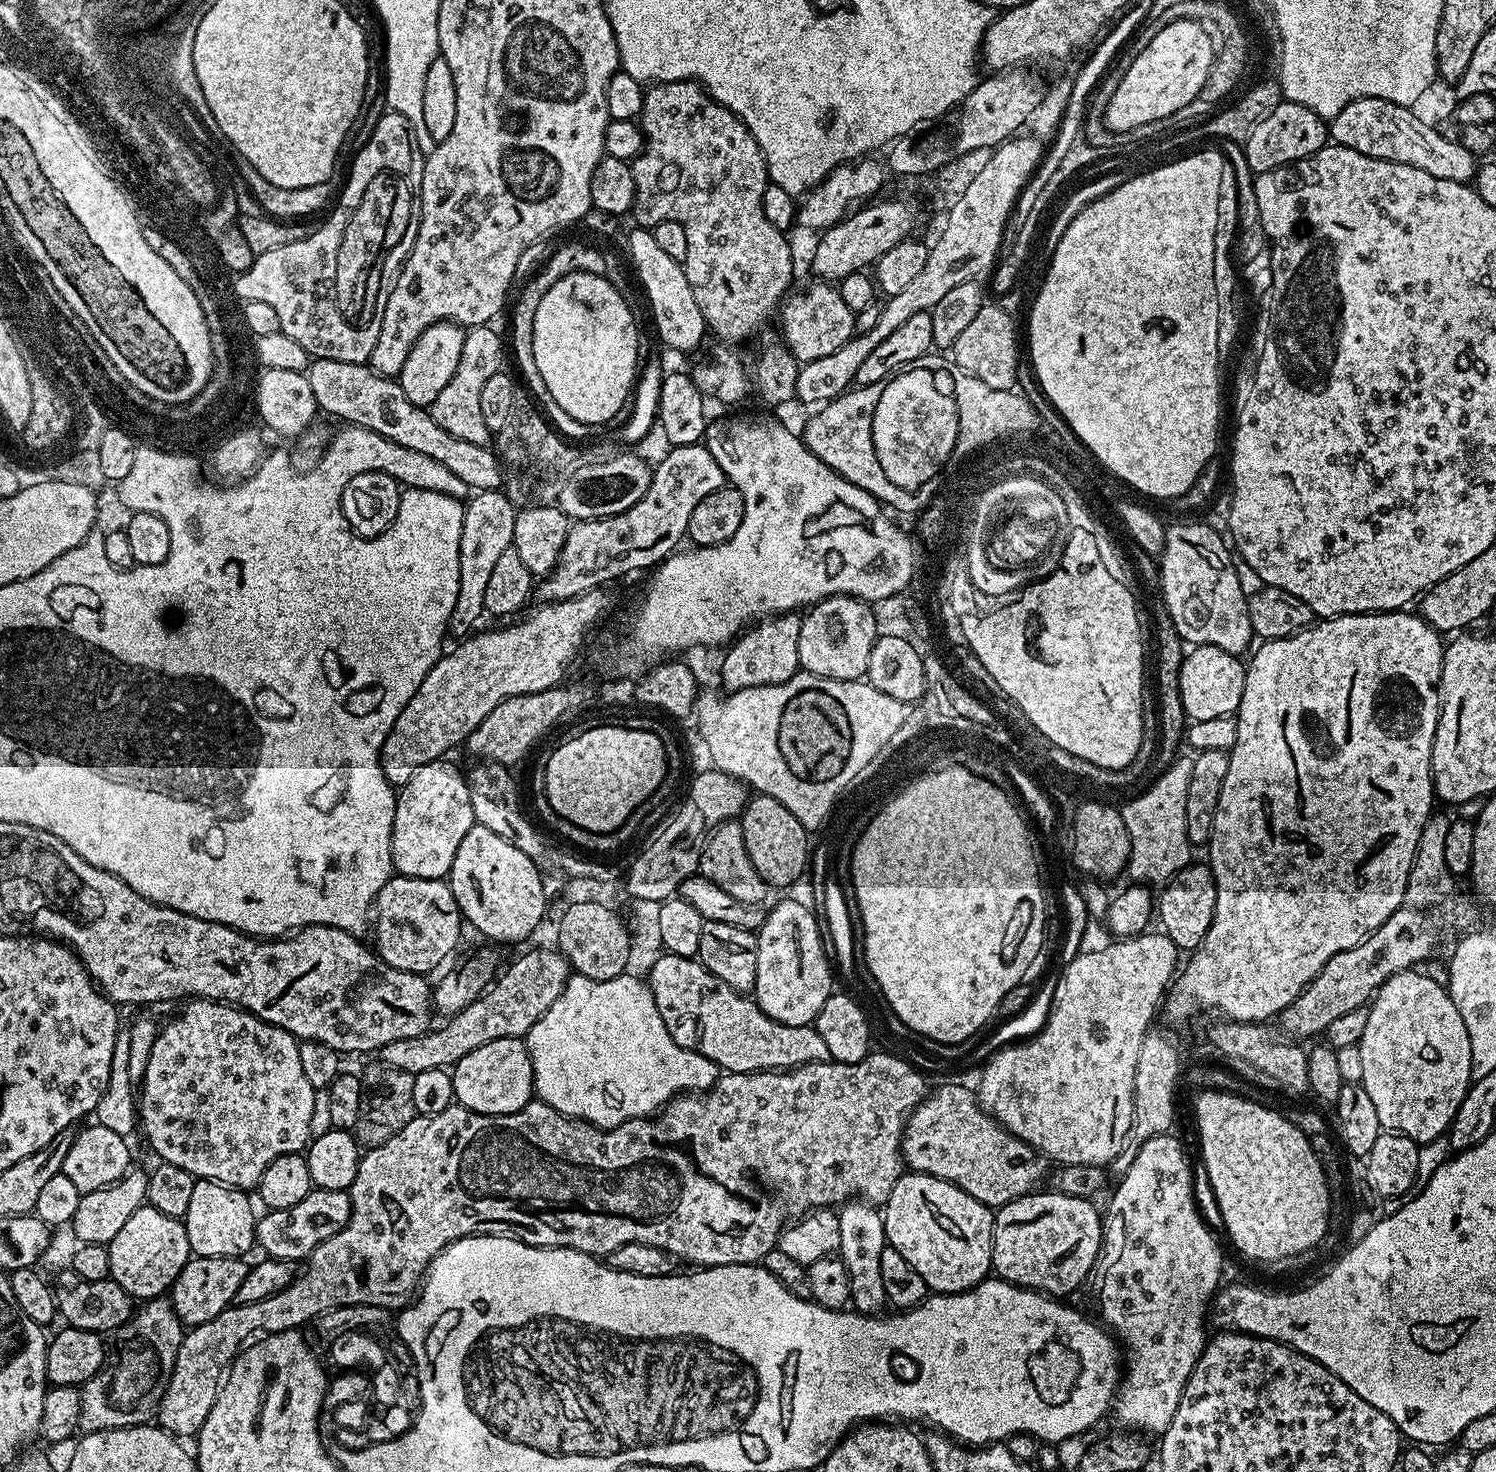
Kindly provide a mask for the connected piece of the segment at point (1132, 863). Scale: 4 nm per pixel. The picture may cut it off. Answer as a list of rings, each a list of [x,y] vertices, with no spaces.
[[[1186,754],[1177,755],[1172,761],[1171,766],[1165,772],[1159,773],[1155,778],[1156,781],[1145,790],[1141,796],[1136,796],[1128,805],[1122,808],[1125,820],[1126,830],[1132,839],[1130,846],[1130,854],[1127,875],[1132,875],[1133,881],[1139,882],[1145,886],[1163,886],[1176,875],[1181,872],[1187,864],[1193,863],[1194,846],[1188,840],[1186,834],[1186,790],[1190,786],[1190,770],[1192,769],[1192,756]]]

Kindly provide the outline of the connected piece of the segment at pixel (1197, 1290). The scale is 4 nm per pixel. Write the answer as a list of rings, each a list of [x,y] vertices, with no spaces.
[[[1176,1134],[1155,1136],[1143,1141],[1136,1153],[1131,1153],[1128,1168],[1119,1177],[1120,1185],[1112,1192],[1108,1200],[1108,1209],[1102,1212],[1102,1231],[1100,1233],[1100,1253],[1092,1268],[1090,1285],[1096,1291],[1096,1300],[1100,1303],[1099,1319],[1110,1329],[1111,1335],[1128,1351],[1122,1360],[1122,1379],[1117,1387],[1116,1395],[1110,1409],[1111,1415],[1121,1429],[1135,1430],[1141,1434],[1163,1434],[1170,1426],[1170,1418],[1174,1418],[1174,1410],[1178,1410],[1178,1402],[1182,1398],[1182,1390],[1190,1378],[1196,1365],[1196,1359],[1204,1352],[1206,1335],[1204,1336],[1204,1311],[1209,1311],[1214,1297],[1221,1287],[1220,1271],[1224,1268],[1224,1256],[1220,1253],[1220,1244],[1212,1237],[1210,1229],[1204,1225],[1200,1212],[1196,1209],[1196,1200],[1192,1197],[1192,1168],[1188,1165],[1188,1156],[1184,1153],[1184,1144]]]

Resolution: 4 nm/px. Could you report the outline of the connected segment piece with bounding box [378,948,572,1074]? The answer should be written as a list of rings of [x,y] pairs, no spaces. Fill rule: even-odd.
[[[557,949],[530,950],[514,961],[504,974],[502,972],[483,996],[455,1016],[445,1019],[441,1028],[433,1027],[422,1036],[383,1044],[378,1049],[379,1063],[413,1074],[435,1068],[451,1069],[478,1046],[498,1038],[525,1037],[534,1022],[557,1000],[571,975],[568,960]]]

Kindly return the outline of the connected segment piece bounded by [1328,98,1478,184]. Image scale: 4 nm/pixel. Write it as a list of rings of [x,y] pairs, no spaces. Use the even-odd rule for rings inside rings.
[[[1358,98],[1342,110],[1328,124],[1328,135],[1331,143],[1341,144],[1350,150],[1358,150],[1358,154],[1366,154],[1370,158],[1389,160],[1399,164],[1409,164],[1418,170],[1426,170],[1426,174],[1434,174],[1434,178],[1446,178],[1450,182],[1468,184],[1476,175],[1478,160],[1470,150],[1459,144],[1451,135],[1443,136],[1439,127],[1431,128],[1414,118],[1408,106],[1395,104],[1386,98]]]

